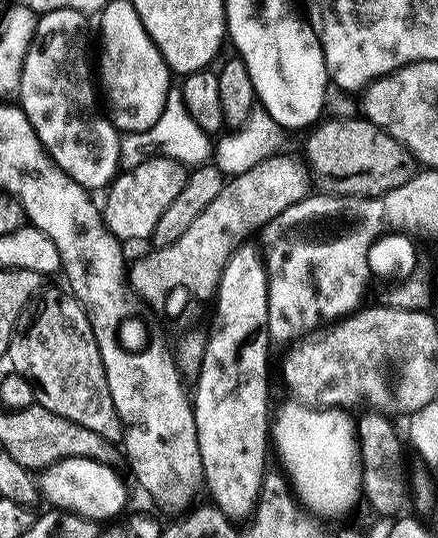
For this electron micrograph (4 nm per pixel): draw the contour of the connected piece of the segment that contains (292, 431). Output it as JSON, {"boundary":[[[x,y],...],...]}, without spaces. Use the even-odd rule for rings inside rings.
{"boundary":[[[297,400],[290,403],[278,414],[276,411],[271,422],[271,442],[275,454],[277,450],[281,457],[284,477],[296,501],[306,511],[309,509],[310,515],[318,519],[337,518],[363,498],[361,448],[354,419],[349,419],[345,415],[348,413],[341,408],[318,408]]]}

